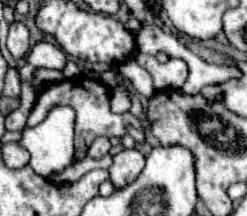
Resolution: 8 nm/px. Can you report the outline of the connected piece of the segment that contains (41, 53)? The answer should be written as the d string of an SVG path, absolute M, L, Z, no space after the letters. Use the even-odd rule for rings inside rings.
M39 42L29 54L27 54L27 64L19 70L23 80L31 80L33 78L33 70L35 68L53 68L53 70L63 70L67 64L65 52L55 46L53 42Z

